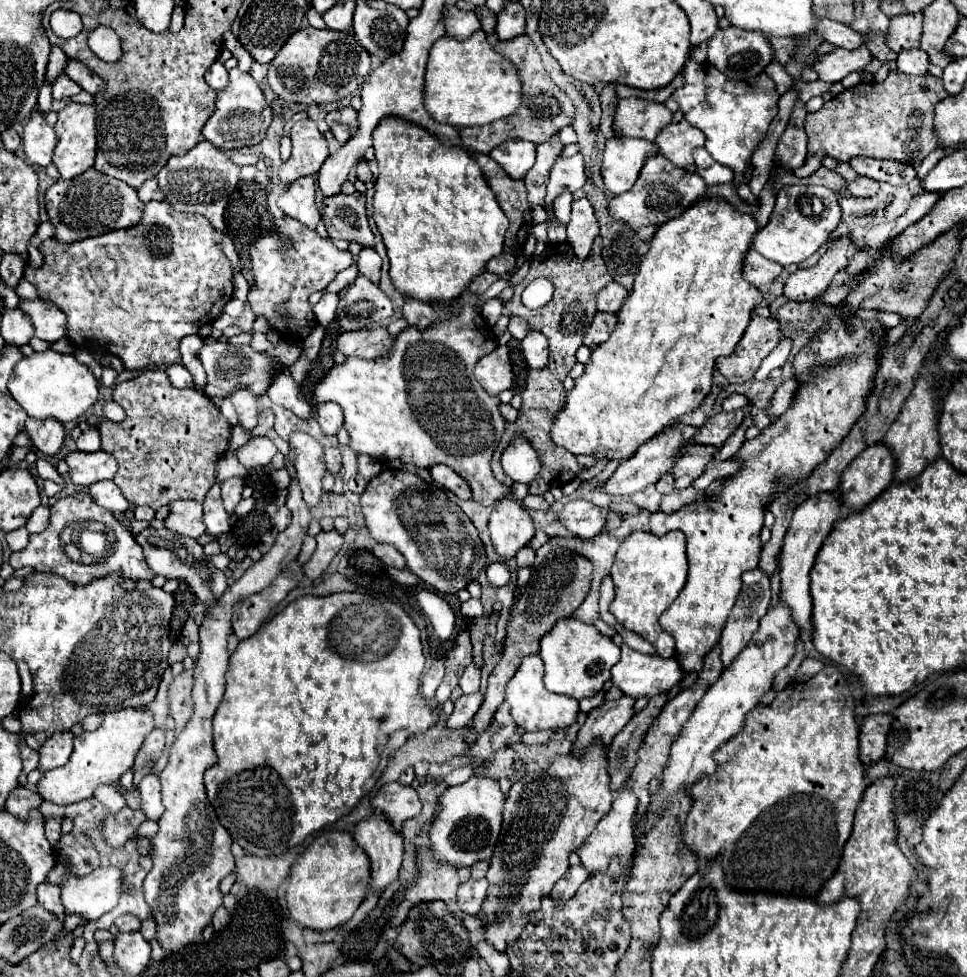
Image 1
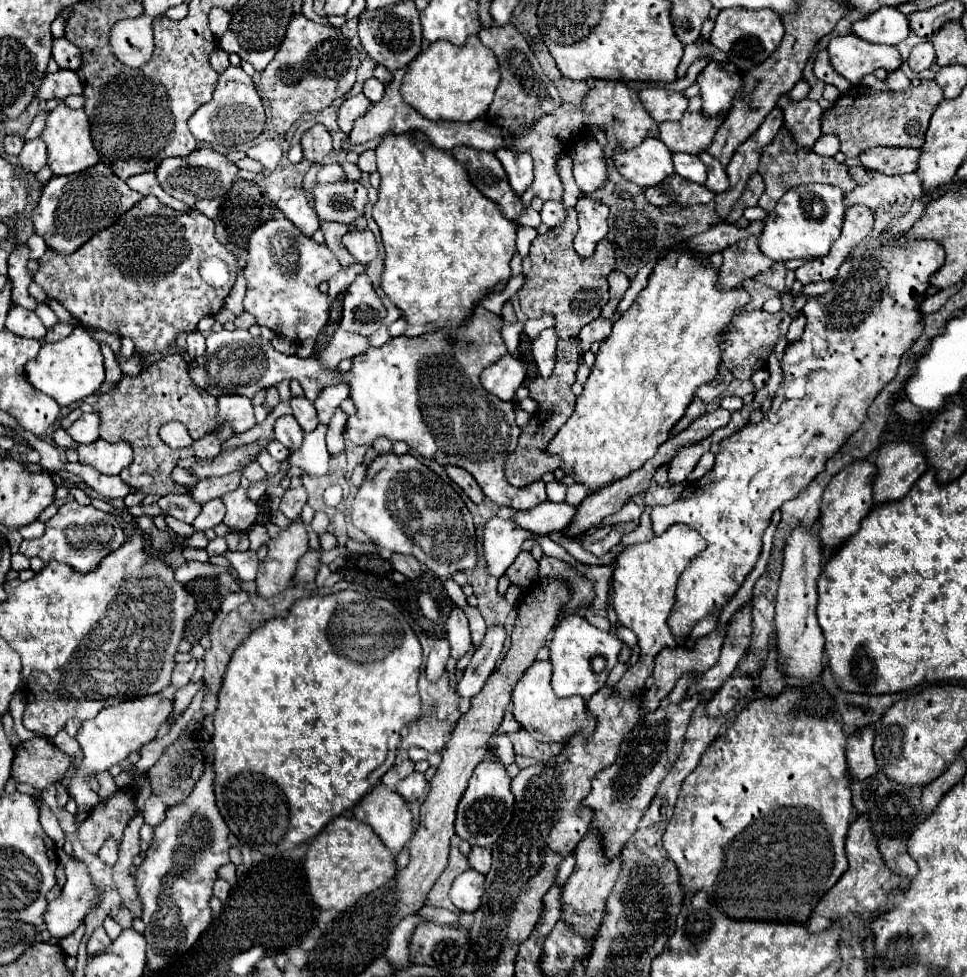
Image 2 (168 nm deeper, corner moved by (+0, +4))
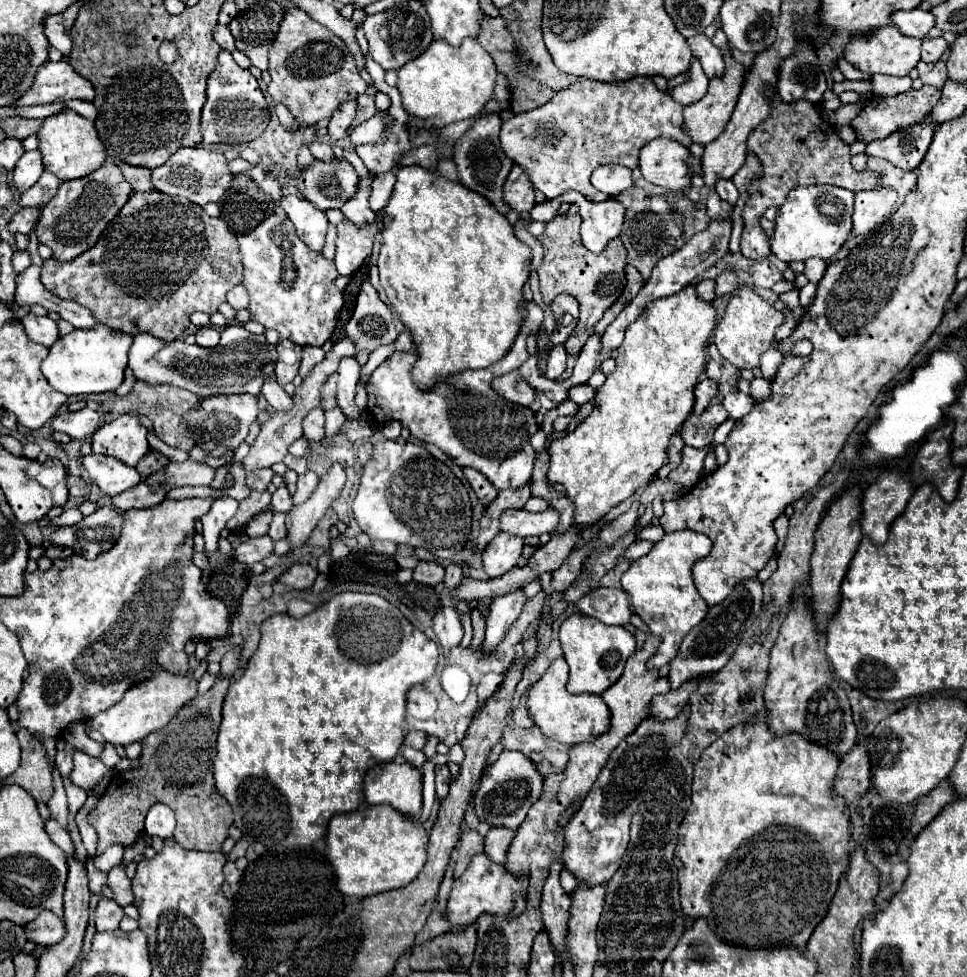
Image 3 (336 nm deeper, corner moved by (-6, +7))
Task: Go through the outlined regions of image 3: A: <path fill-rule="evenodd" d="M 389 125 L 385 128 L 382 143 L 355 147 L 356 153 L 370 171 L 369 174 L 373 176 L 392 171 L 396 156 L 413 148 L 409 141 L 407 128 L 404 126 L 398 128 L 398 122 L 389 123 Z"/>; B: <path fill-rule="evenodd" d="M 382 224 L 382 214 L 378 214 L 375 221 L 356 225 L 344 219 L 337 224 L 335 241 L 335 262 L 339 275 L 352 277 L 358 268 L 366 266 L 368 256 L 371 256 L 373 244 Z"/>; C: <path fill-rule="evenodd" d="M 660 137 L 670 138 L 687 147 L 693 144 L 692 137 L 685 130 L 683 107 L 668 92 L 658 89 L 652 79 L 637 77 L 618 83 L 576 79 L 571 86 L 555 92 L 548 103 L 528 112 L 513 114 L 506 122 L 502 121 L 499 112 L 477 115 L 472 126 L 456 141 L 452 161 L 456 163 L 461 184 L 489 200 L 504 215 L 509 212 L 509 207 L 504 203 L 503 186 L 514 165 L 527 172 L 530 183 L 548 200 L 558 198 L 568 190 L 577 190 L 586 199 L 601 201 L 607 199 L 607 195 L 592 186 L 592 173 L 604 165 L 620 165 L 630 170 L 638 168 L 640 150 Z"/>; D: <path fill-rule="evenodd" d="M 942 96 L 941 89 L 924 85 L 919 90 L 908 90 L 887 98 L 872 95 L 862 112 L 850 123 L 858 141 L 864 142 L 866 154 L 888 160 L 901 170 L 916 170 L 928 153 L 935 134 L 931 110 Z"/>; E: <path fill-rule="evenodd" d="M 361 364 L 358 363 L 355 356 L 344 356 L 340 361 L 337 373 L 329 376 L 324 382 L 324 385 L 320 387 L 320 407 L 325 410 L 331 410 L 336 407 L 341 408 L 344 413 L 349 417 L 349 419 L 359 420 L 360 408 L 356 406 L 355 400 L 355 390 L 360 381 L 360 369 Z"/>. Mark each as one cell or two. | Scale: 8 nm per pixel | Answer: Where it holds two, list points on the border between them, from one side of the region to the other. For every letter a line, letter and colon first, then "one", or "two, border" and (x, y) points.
A: one
B: one
C: two, border (504, 122), (500, 127), (499, 142), (501, 149), (515, 164)
D: two, border (929, 116), (924, 116), (919, 121), (896, 129), (892, 133), (874, 139), (867, 144)
E: two, border (337, 373), (335, 389), (337, 405)

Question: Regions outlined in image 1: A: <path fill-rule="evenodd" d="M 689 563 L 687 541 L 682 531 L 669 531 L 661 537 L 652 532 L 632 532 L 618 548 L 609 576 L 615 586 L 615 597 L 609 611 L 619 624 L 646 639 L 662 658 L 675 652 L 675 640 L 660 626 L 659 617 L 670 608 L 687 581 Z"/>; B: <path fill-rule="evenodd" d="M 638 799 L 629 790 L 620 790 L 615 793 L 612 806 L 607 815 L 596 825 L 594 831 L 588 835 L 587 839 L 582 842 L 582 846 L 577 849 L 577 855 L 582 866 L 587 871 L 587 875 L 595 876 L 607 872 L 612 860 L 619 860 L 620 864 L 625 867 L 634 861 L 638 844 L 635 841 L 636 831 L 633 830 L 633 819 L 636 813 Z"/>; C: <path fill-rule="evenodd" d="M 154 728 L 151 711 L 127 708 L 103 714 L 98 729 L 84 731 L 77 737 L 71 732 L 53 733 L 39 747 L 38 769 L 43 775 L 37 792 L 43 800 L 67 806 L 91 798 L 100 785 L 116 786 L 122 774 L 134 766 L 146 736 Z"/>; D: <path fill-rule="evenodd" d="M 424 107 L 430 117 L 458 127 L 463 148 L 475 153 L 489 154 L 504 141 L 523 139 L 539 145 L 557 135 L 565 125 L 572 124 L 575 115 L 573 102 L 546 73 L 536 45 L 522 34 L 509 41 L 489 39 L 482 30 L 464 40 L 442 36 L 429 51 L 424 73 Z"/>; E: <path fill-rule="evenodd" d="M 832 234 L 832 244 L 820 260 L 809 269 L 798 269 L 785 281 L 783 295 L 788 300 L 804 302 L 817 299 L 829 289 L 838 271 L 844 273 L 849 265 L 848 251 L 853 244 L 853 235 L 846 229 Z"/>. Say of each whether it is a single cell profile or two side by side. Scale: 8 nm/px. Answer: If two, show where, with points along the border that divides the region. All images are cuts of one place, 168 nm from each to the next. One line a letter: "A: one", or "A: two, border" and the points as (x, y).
A: one
B: one
C: two, border (75, 737), (72, 743), (72, 750), (66, 762), (43, 773)
D: two, border (491, 41), (491, 46), (516, 69), (520, 103), (514, 112), (500, 119), (459, 128)
E: one

